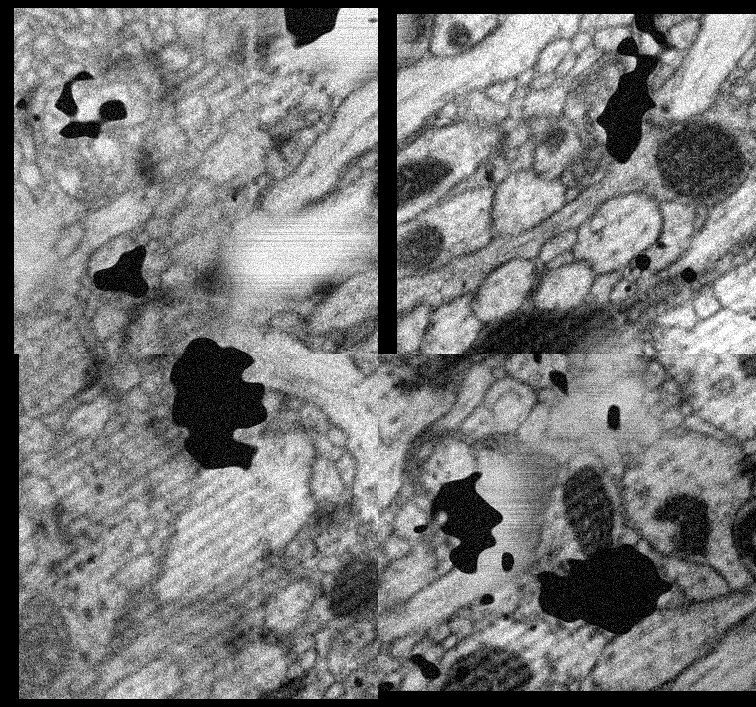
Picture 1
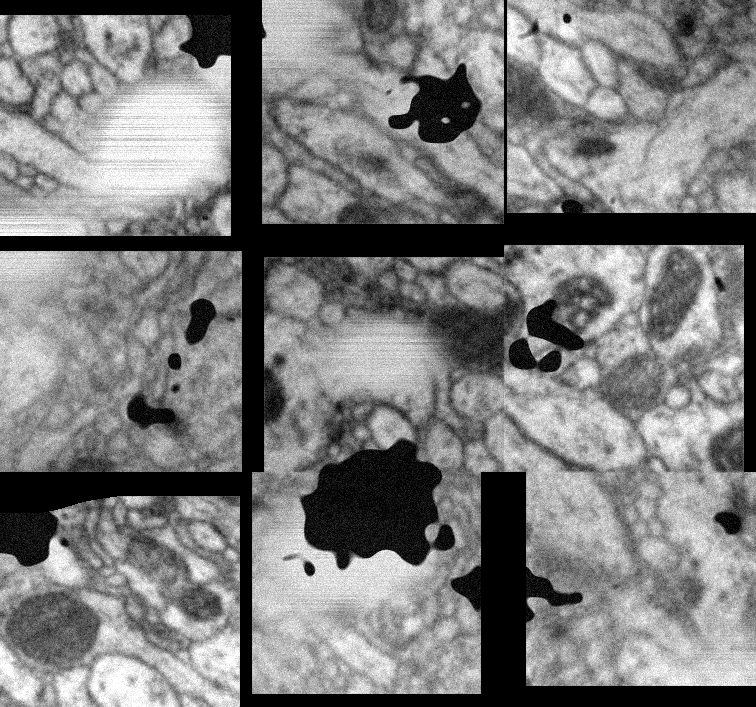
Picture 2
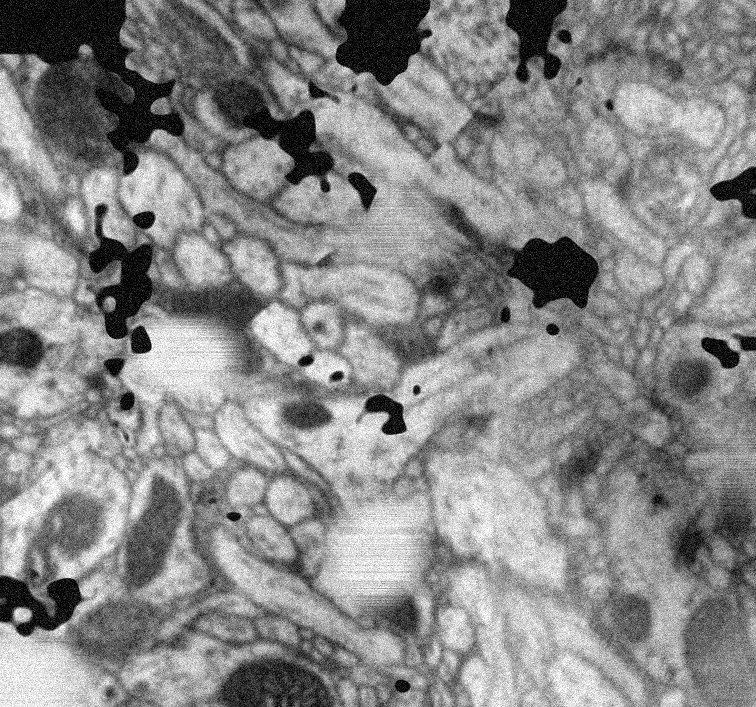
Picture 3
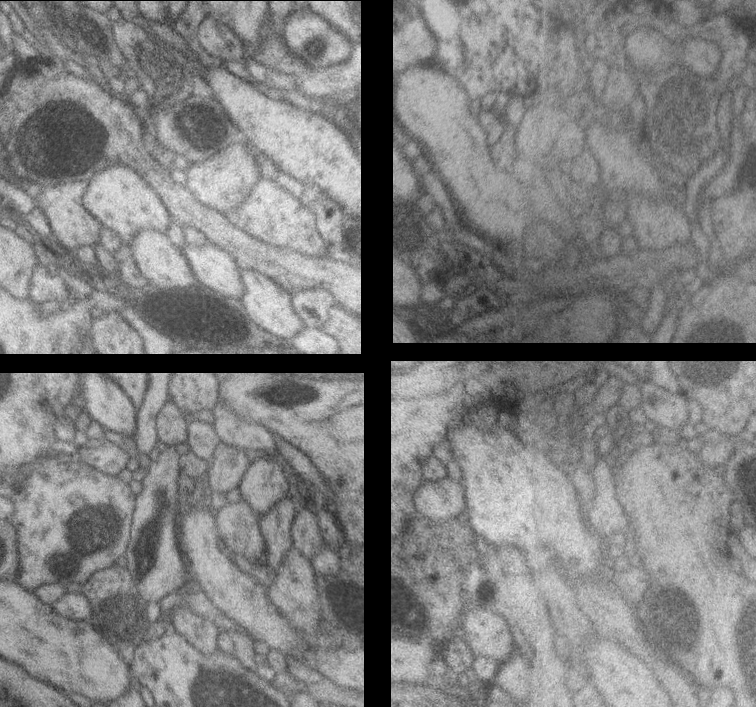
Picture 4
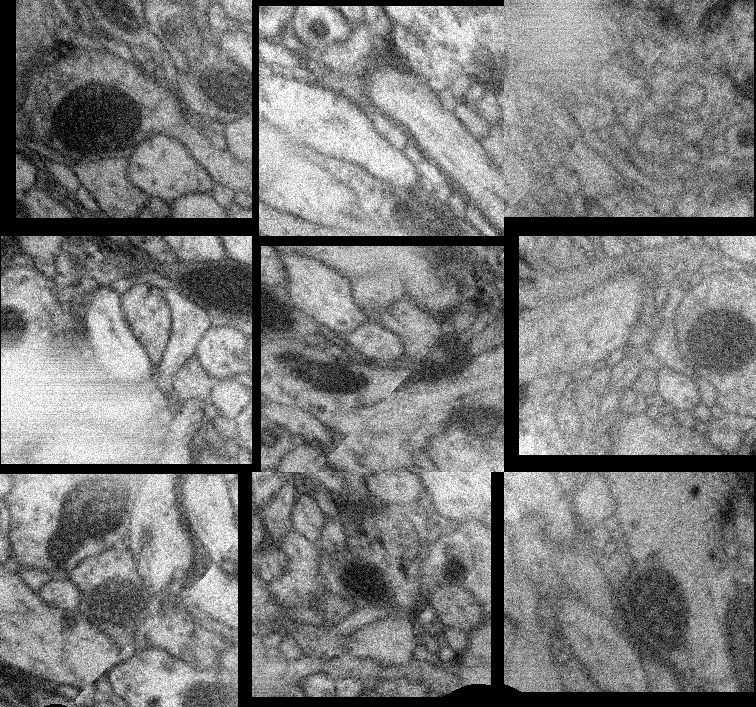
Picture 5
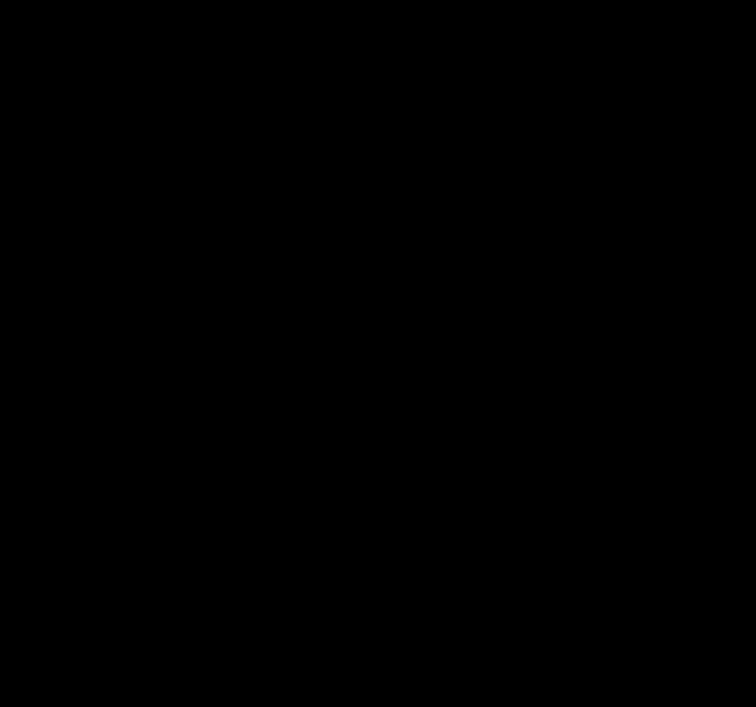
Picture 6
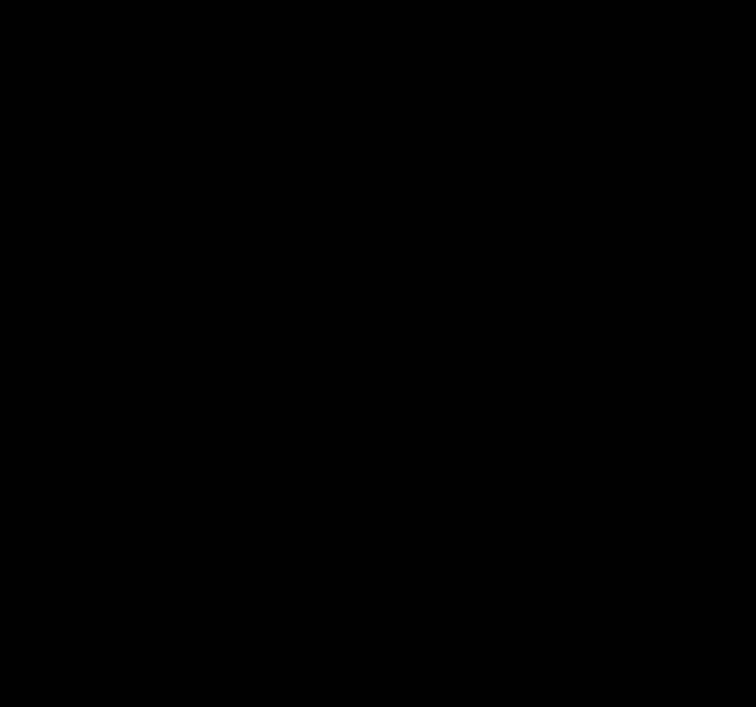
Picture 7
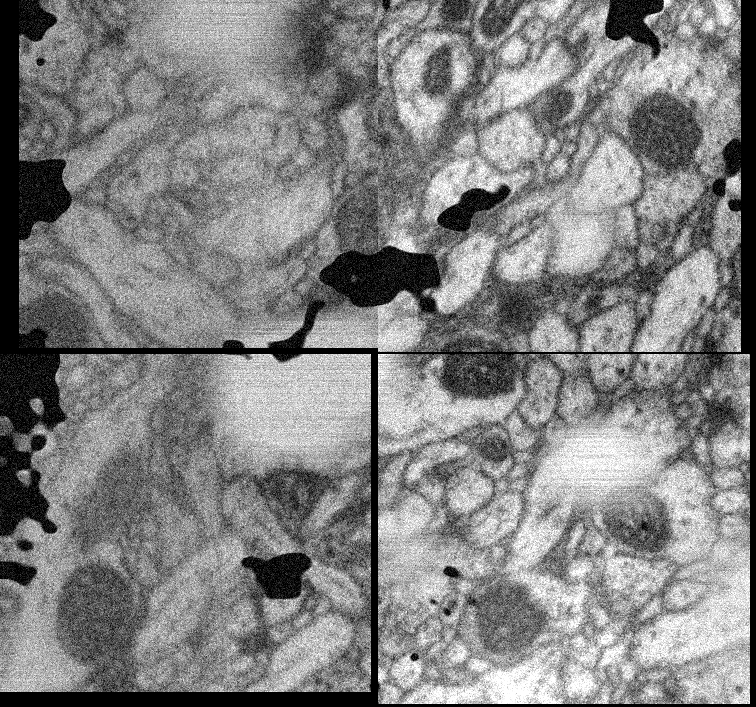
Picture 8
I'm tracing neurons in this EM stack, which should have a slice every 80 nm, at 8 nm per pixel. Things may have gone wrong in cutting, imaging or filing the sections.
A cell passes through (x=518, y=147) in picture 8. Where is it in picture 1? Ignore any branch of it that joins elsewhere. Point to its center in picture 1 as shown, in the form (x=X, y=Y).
(x=526, y=199)

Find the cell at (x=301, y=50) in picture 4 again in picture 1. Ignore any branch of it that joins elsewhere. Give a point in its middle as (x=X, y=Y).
(x=459, y=27)

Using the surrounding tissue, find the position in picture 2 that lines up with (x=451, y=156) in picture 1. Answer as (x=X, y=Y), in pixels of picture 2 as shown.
(x=336, y=141)

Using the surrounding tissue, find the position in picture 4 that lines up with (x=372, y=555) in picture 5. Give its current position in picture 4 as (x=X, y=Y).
(x=398, y=570)

